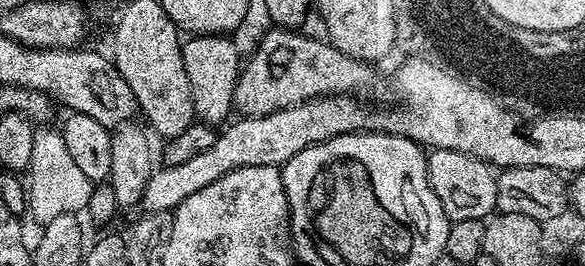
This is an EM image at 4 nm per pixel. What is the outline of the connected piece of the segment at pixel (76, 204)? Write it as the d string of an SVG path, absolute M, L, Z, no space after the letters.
M48 125L36 127L27 190L29 216L32 215L40 227L54 221L55 217L83 212L94 189L90 179L83 175L82 169L78 168L67 152L63 134L59 130L54 131L44 126Z

